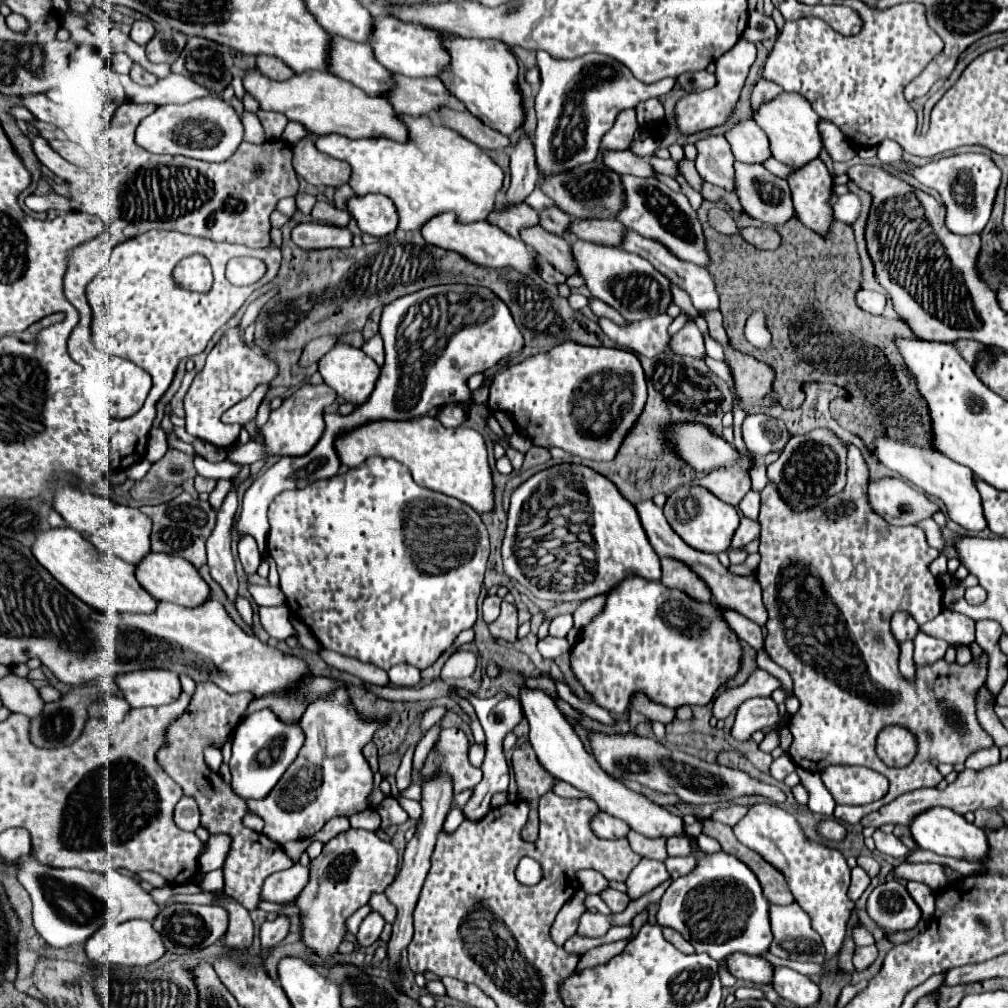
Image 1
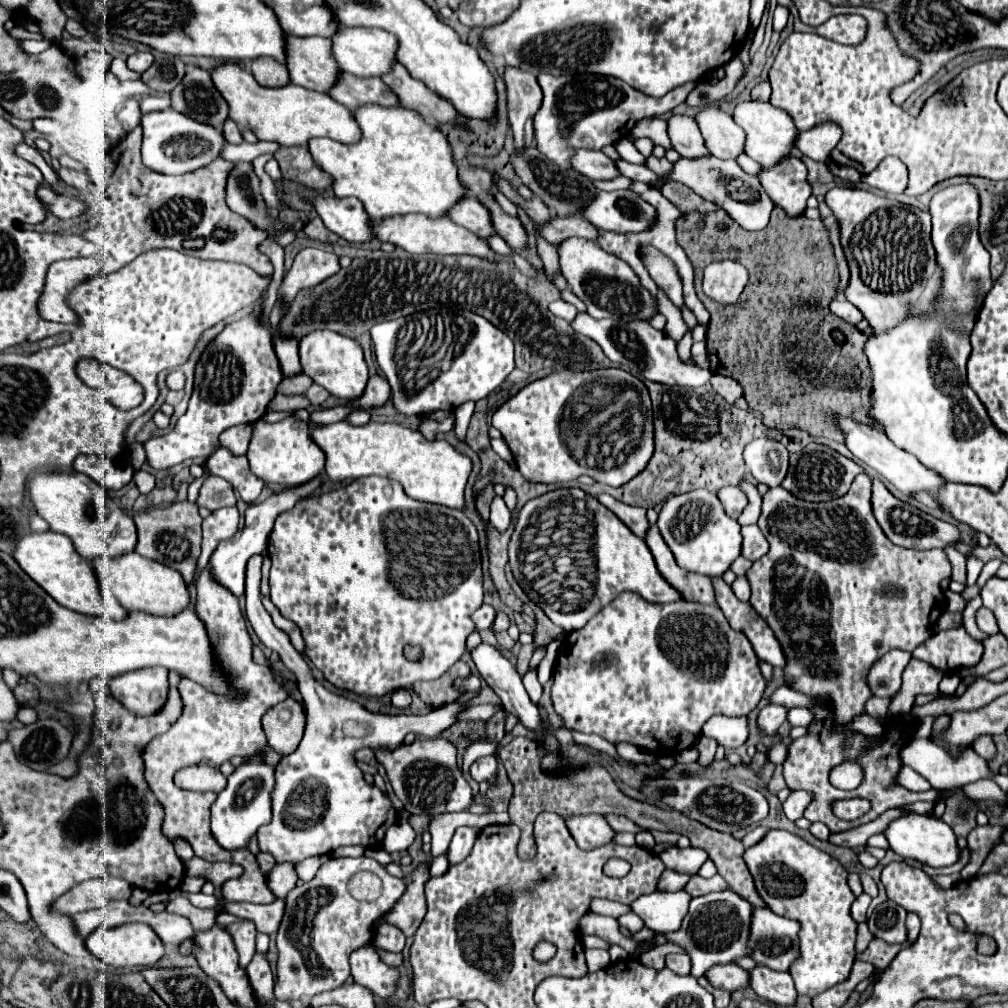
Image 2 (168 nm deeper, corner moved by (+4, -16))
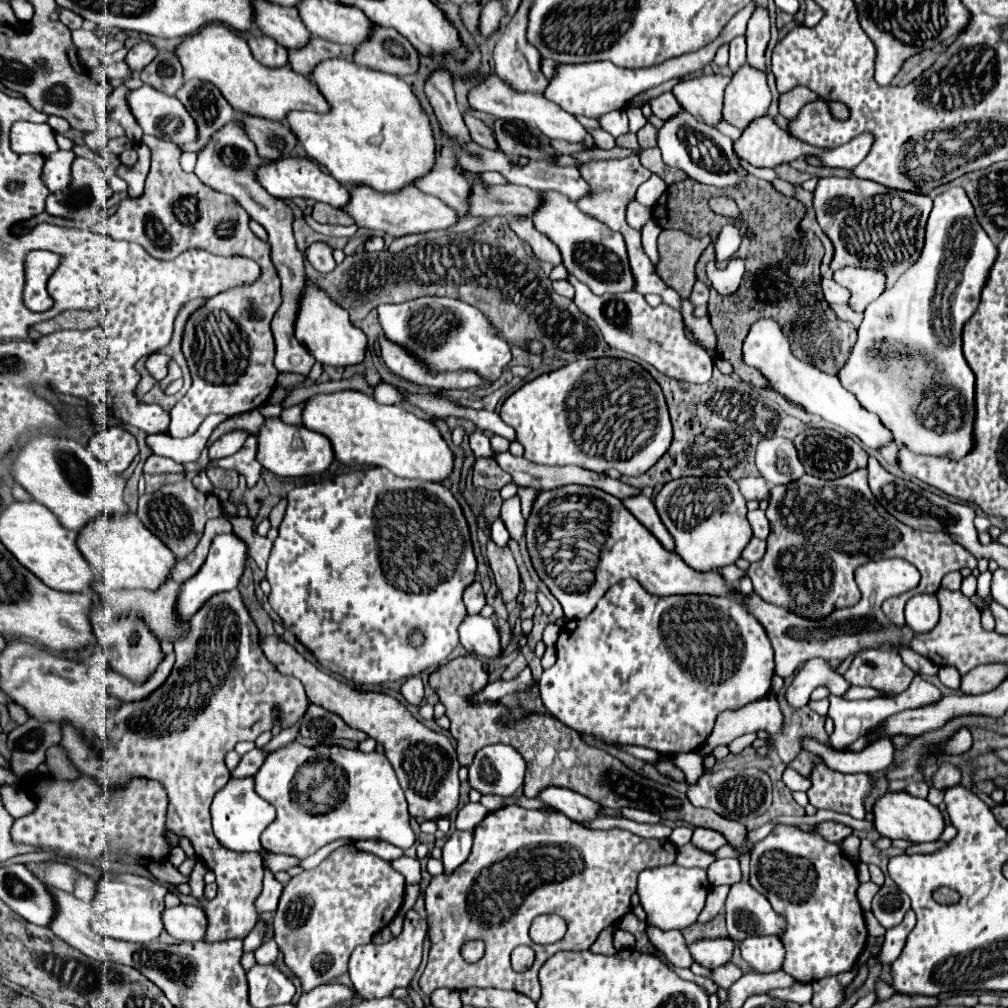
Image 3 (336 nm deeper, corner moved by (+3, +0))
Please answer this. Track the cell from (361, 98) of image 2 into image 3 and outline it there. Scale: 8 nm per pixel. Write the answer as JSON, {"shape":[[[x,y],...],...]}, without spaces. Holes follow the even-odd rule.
{"shape":[[[311,36],[309,44],[305,44],[301,48],[295,48],[295,50],[289,50],[289,64],[291,64],[291,68],[295,72],[309,76],[313,66],[317,66],[321,60],[327,60],[327,58],[351,58],[353,52],[355,52],[353,46],[335,44],[335,42]]]}

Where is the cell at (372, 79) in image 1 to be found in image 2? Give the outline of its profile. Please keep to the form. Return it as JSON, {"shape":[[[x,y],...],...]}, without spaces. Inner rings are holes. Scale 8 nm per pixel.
{"shape":[[[288,36],[288,70],[292,84],[318,92],[330,92],[342,72],[332,54],[332,40],[318,36]]]}

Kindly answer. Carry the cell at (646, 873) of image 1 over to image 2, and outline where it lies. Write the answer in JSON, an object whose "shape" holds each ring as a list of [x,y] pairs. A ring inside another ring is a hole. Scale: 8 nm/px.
{"shape":[[[664,870],[658,884],[656,884],[656,890],[660,890],[660,892],[676,892],[688,882],[688,878],[690,878],[688,874],[678,874],[678,872],[672,872],[672,870]]]}

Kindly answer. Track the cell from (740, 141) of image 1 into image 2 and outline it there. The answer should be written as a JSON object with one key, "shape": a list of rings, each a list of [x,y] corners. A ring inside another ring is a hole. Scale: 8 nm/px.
{"shape":[[[720,106],[704,108],[696,116],[696,122],[712,156],[720,160],[736,160],[744,154],[746,134],[732,116],[720,110]]]}

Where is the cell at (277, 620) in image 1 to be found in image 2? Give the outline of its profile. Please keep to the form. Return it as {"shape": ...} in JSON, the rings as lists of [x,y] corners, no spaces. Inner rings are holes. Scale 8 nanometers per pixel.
{"shape":[[[252,556],[248,560],[248,566],[246,566],[246,616],[248,616],[256,636],[262,640],[262,644],[270,650],[276,650],[280,654],[280,660],[284,662],[284,666],[296,676],[298,690],[304,698],[304,708],[306,708],[306,716],[308,716],[306,732],[304,732],[304,738],[302,738],[298,750],[284,756],[276,766],[276,788],[272,792],[272,822],[258,828],[260,852],[270,852],[276,862],[288,860],[288,862],[298,864],[304,858],[318,856],[318,854],[330,854],[336,848],[346,846],[346,844],[362,844],[365,848],[380,846],[382,836],[385,836],[386,830],[398,820],[398,812],[394,810],[392,802],[376,786],[368,786],[364,782],[364,776],[362,776],[362,772],[360,772],[360,768],[356,766],[356,760],[354,760],[356,750],[346,746],[344,740],[336,738],[336,734],[400,734],[400,744],[406,738],[406,734],[410,734],[410,732],[426,736],[426,738],[436,738],[442,730],[446,730],[448,726],[452,726],[456,722],[456,714],[464,706],[454,702],[454,704],[448,704],[440,710],[432,710],[426,716],[414,716],[414,714],[388,716],[388,714],[372,714],[372,712],[364,710],[358,702],[348,700],[340,694],[328,692],[312,676],[304,656],[296,652],[296,648],[292,646],[288,634],[274,626],[272,616],[262,606],[262,602],[260,602],[260,566],[262,566],[262,556]]]}

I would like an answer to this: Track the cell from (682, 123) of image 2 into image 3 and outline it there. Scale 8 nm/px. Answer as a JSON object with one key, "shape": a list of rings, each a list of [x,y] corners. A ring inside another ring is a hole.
{"shape":[[[663,92],[661,96],[651,98],[649,100],[649,106],[651,106],[651,112],[655,116],[659,116],[661,120],[665,120],[665,116],[673,116],[673,112],[679,112],[681,110],[681,106],[677,104],[677,100],[673,100],[673,94],[671,92]]]}

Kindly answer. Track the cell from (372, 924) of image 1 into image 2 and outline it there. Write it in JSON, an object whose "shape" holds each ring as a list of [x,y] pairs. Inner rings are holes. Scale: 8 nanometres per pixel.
{"shape":[[[372,942],[364,944],[362,948],[350,954],[350,966],[352,966],[352,978],[360,986],[368,988],[380,998],[388,998],[394,994],[398,970],[392,966],[386,966],[378,958],[378,952]]]}

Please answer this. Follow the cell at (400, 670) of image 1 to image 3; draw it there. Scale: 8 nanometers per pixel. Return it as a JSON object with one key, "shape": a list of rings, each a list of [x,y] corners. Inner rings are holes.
{"shape":[[[409,678],[403,686],[401,686],[401,694],[405,696],[405,700],[413,706],[419,706],[423,700],[423,682],[421,678]]]}

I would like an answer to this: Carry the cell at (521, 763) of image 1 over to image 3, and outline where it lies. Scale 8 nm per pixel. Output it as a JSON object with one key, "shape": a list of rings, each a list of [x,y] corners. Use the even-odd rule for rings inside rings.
{"shape":[[[461,656],[445,664],[441,670],[431,674],[431,686],[437,690],[441,704],[447,708],[447,718],[451,720],[451,736],[457,740],[457,758],[459,764],[469,768],[477,750],[489,744],[511,744],[527,762],[527,774],[525,774],[525,786],[523,794],[527,798],[537,798],[541,788],[547,786],[565,786],[569,790],[575,790],[599,806],[609,806],[609,808],[639,808],[647,812],[661,814],[661,818],[667,820],[683,820],[691,826],[707,826],[713,828],[729,840],[731,846],[741,846],[741,852],[747,850],[745,836],[747,830],[743,824],[737,824],[733,820],[727,820],[713,810],[707,808],[695,808],[689,798],[669,786],[663,786],[659,782],[653,782],[631,768],[627,768],[621,760],[613,758],[601,748],[587,746],[577,732],[571,728],[565,728],[559,720],[551,718],[549,714],[529,714],[525,718],[511,718],[509,708],[503,706],[501,702],[483,702],[483,704],[473,704],[471,696],[481,692],[487,682],[489,682],[489,672],[483,668],[481,660],[471,658],[471,656]]]}

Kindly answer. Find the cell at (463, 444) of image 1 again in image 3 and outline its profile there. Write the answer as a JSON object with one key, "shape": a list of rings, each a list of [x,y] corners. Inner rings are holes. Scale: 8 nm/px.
{"shape":[[[343,390],[333,394],[315,394],[305,400],[303,426],[327,436],[333,444],[335,458],[347,466],[381,466],[401,478],[421,478],[429,482],[441,482],[453,470],[453,454],[441,438],[435,424],[409,414],[401,406],[377,404],[371,396],[357,390]]]}

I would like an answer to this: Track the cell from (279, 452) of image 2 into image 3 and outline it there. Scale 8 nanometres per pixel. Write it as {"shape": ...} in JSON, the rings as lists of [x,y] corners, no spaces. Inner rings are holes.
{"shape":[[[269,418],[265,420],[265,426],[259,432],[257,460],[261,462],[263,468],[267,468],[277,476],[299,478],[299,476],[325,472],[335,458],[333,458],[331,442],[323,434],[311,432],[305,426],[287,426],[281,422],[281,418]]]}

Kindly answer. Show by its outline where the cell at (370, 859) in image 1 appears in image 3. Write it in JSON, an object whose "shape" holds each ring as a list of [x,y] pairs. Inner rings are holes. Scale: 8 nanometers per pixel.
{"shape":[[[349,846],[337,848],[315,870],[307,870],[291,878],[279,900],[273,918],[273,928],[275,942],[285,956],[285,964],[301,978],[303,992],[309,992],[345,974],[351,952],[361,944],[369,944],[371,938],[397,916],[403,904],[403,892],[405,878],[399,872],[395,872],[389,862],[367,852],[357,852]]]}

